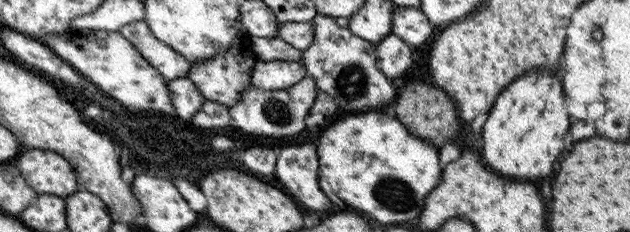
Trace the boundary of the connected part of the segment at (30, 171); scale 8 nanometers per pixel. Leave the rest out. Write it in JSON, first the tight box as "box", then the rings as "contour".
{"box":[16,149,80,197],"contour":[[[32,149],[20,155],[16,161],[22,179],[32,187],[34,193],[62,197],[80,189],[70,165],[61,155],[52,151]]]}

